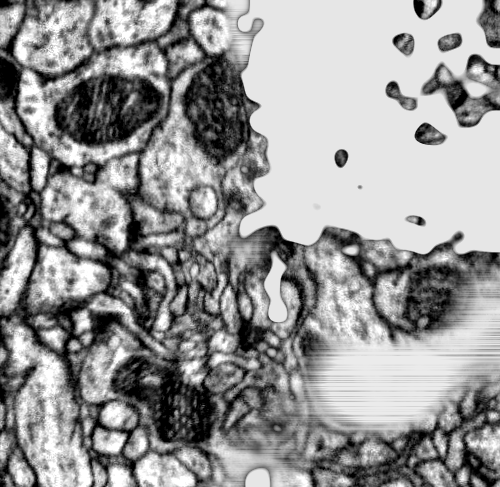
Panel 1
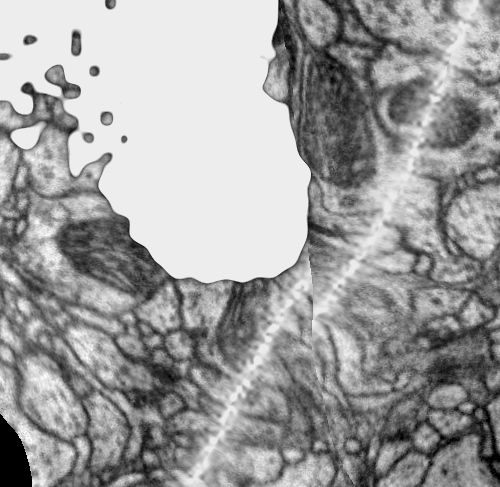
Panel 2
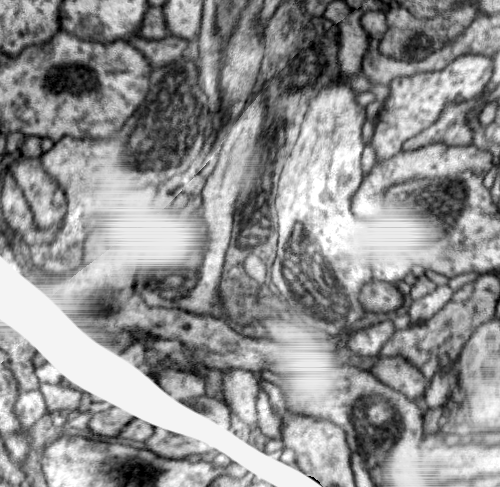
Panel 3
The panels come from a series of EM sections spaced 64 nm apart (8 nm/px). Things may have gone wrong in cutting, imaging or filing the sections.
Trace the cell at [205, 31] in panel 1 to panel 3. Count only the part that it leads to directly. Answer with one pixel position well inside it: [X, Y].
[184, 9]

